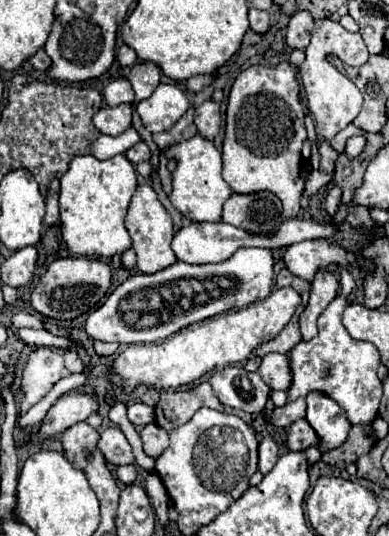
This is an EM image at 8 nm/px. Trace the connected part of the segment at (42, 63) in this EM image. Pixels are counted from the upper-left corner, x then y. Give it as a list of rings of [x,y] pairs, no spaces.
[[[39,49],[39,51],[29,59],[29,63],[31,63],[37,71],[47,71],[47,69],[51,67],[51,59],[47,57],[47,53],[45,53],[43,49]]]

